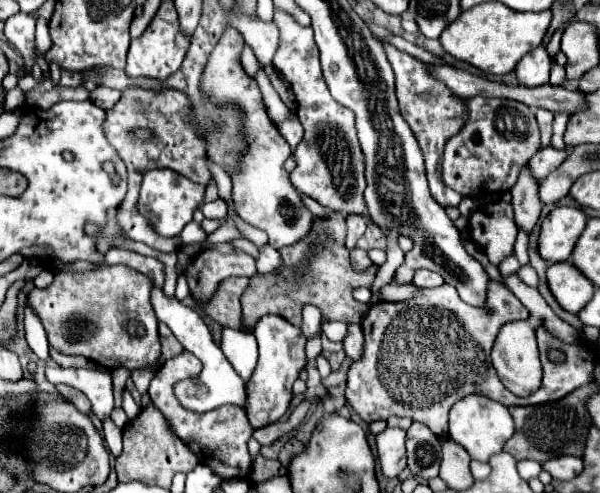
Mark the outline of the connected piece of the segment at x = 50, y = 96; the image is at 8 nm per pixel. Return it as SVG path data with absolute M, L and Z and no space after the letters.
M41 53L37 57L37 65L39 65L46 78L27 92L26 104L28 103L28 106L32 107L35 105L37 108L47 110L61 101L84 101L90 98L90 92L81 85L75 88L53 84L45 53Z

